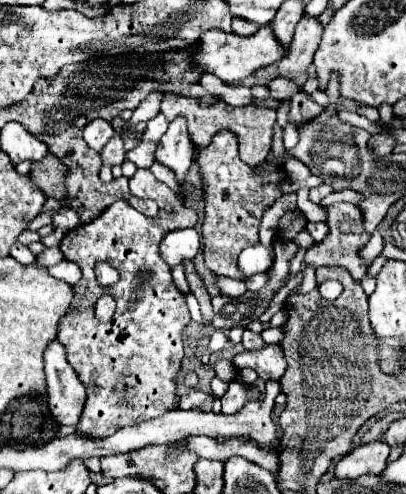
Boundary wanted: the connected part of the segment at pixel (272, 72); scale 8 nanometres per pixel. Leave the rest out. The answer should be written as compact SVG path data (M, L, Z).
M304 16L296 24L296 32L288 56L284 56L280 62L272 66L260 68L256 76L260 78L286 76L286 78L294 78L302 86L308 80L308 66L312 64L312 56L320 44L320 36L322 36L322 24L318 16Z

